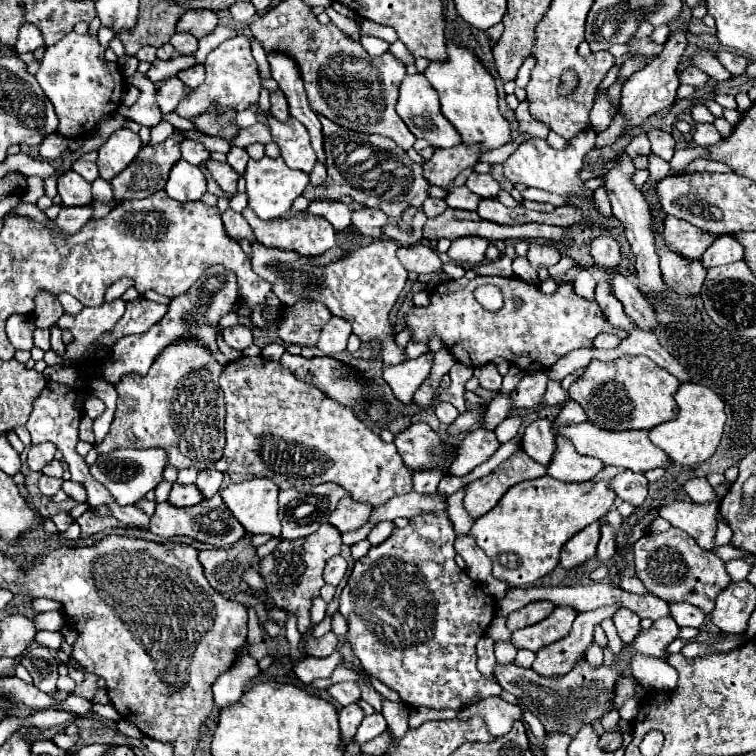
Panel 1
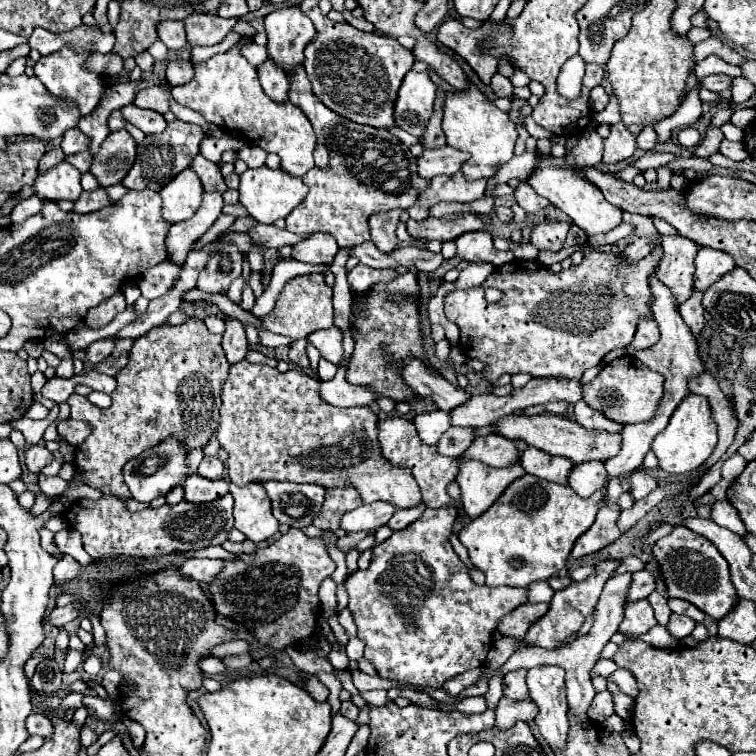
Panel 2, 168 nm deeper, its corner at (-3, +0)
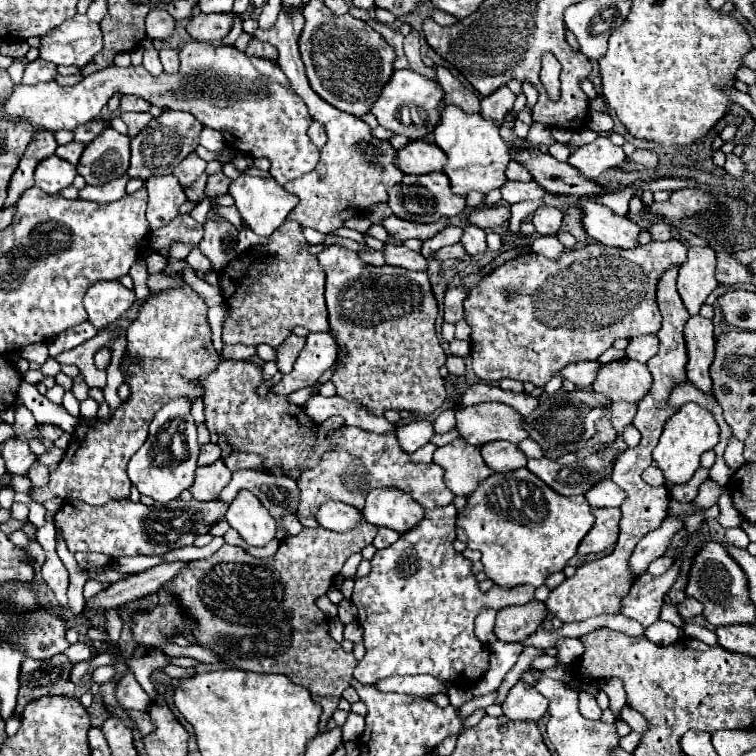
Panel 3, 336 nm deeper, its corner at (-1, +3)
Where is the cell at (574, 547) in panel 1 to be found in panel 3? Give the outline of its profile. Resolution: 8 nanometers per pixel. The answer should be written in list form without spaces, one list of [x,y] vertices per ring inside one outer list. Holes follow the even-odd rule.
[[[593,509],[593,517],[595,517],[595,525],[579,543],[579,549],[577,549],[579,555],[599,553],[615,545],[619,537],[619,519],[621,519],[619,509]]]

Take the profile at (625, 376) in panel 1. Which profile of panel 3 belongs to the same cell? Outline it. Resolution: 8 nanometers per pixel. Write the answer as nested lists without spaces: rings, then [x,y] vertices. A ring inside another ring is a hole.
[[[619,359],[607,365],[601,365],[599,375],[593,383],[593,391],[607,395],[611,403],[625,401],[625,403],[639,403],[645,393],[649,393],[649,387],[653,383],[653,377],[645,363],[633,361],[633,359]]]

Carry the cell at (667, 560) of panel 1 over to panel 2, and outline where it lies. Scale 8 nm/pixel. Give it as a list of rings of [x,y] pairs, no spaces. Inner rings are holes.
[[[675,526],[669,536],[661,538],[655,544],[653,556],[661,566],[671,598],[683,598],[715,620],[721,620],[735,608],[737,592],[729,576],[729,564],[727,560],[723,560],[719,550],[703,536],[697,536],[685,526]]]

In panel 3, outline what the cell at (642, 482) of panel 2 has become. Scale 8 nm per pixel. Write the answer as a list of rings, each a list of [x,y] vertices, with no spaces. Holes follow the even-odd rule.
[[[647,467],[645,471],[643,471],[643,481],[647,481],[649,485],[653,485],[653,487],[659,487],[659,485],[663,485],[663,481],[665,481],[665,477],[663,477],[663,473],[661,473],[661,469],[659,467]]]

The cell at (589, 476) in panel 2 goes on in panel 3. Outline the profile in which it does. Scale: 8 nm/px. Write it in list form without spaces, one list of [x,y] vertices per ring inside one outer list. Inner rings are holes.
[[[605,477],[585,493],[591,507],[619,507],[625,501],[625,491],[611,479]]]

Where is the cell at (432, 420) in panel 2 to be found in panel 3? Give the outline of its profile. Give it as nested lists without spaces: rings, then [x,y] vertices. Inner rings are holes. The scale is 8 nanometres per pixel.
[[[411,417],[407,423],[397,427],[399,443],[407,453],[413,453],[413,451],[421,449],[425,443],[429,443],[429,439],[433,435],[435,435],[433,421],[421,419],[421,417]]]

